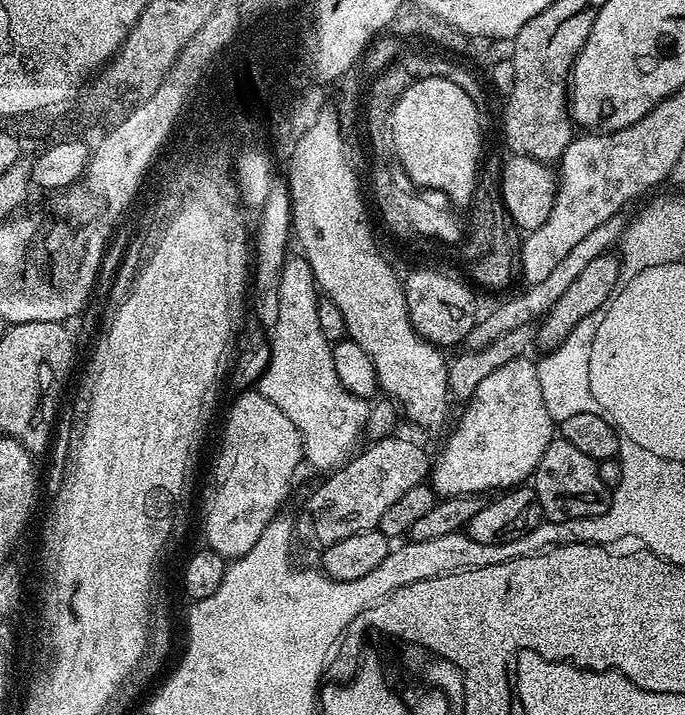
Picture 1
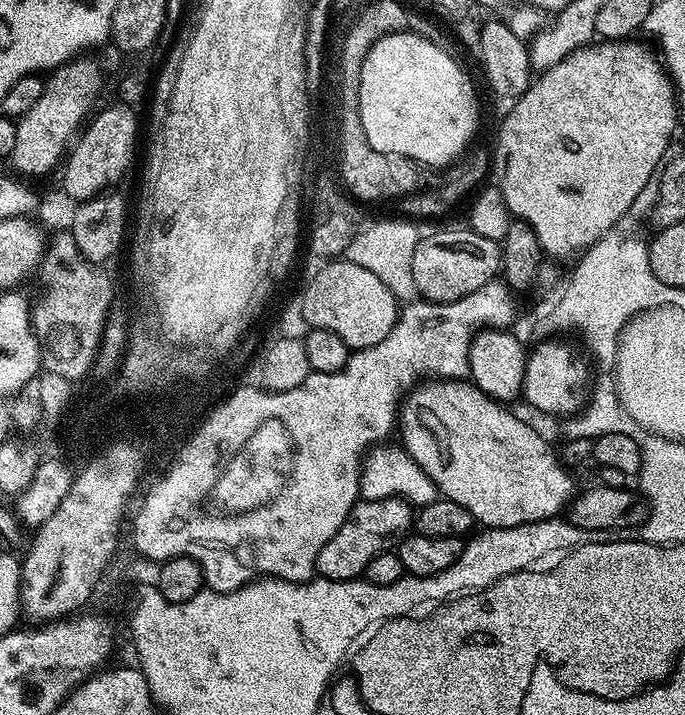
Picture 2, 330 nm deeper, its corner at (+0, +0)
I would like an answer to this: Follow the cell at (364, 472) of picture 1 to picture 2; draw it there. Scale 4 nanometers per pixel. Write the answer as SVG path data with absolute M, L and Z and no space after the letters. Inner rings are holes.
M399 495L386 496L377 500L357 499L356 505L348 511L348 517L342 522L340 529L328 539L326 546L322 546L322 550L316 559L316 572L326 580L355 579L363 573L364 567L367 566L370 558L389 547L388 539L391 536L397 535L396 537L399 537L401 534L407 533L413 527L413 524L413 505Z

